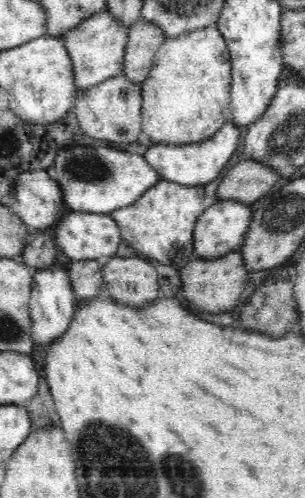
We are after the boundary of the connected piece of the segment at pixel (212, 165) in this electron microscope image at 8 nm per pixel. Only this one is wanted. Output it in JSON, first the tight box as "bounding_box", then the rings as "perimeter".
{"bounding_box":[143,123,243,185],"perimeter":[[[234,123],[226,124],[222,126],[222,130],[218,130],[206,141],[193,144],[152,144],[143,156],[161,179],[183,185],[206,184],[220,176],[224,166],[228,164],[228,160],[238,150],[243,134],[241,131],[241,128]]]}

